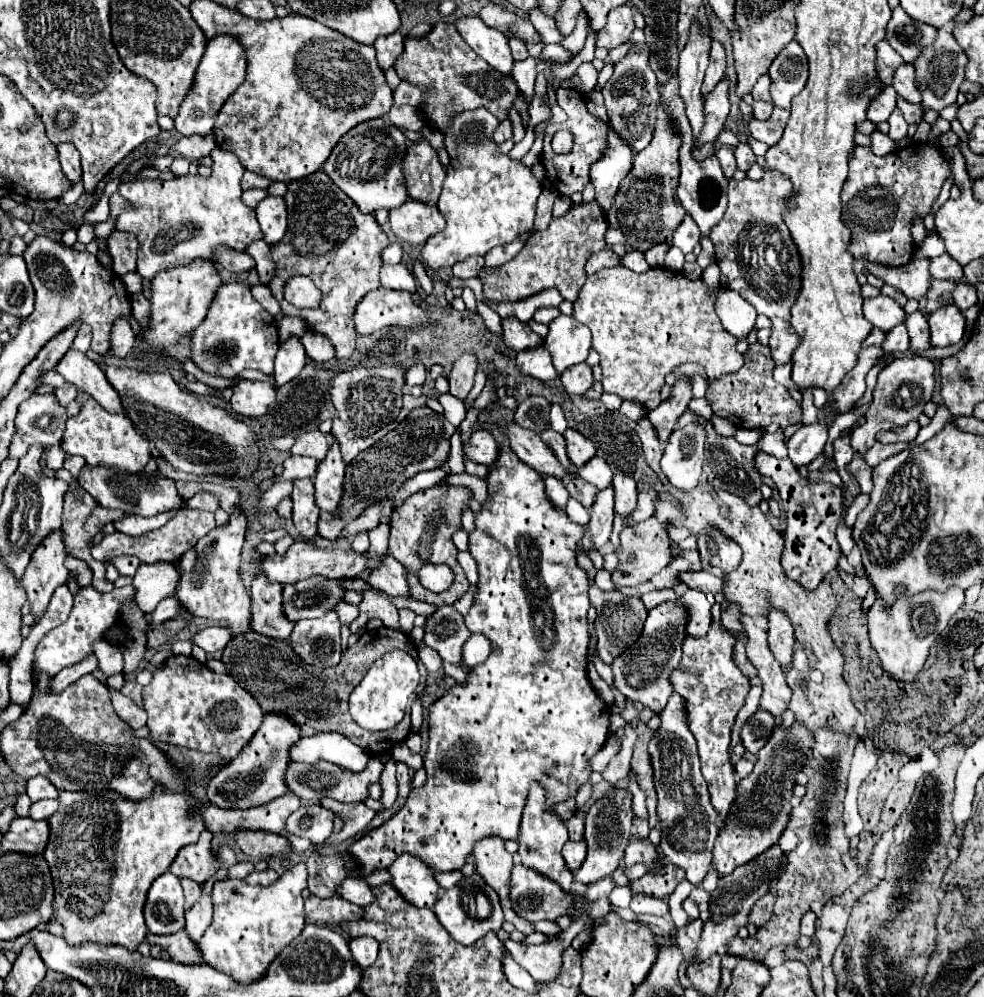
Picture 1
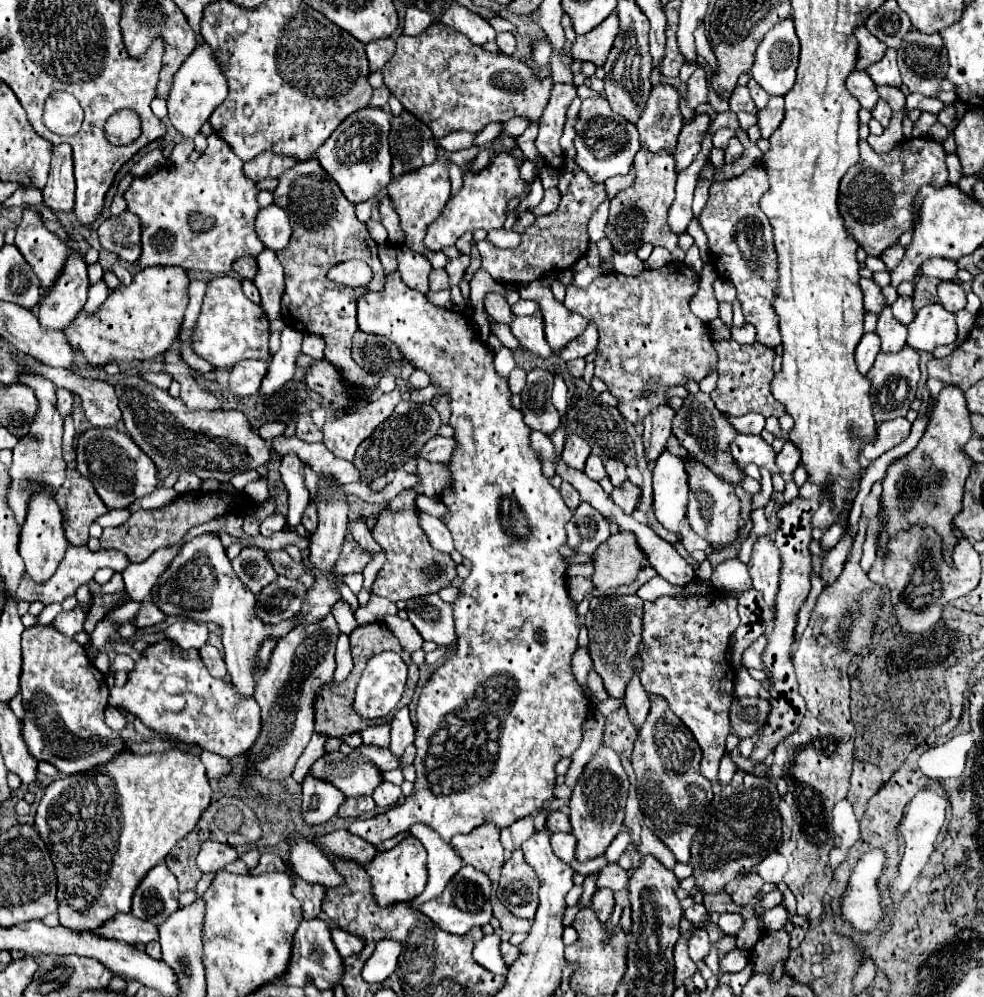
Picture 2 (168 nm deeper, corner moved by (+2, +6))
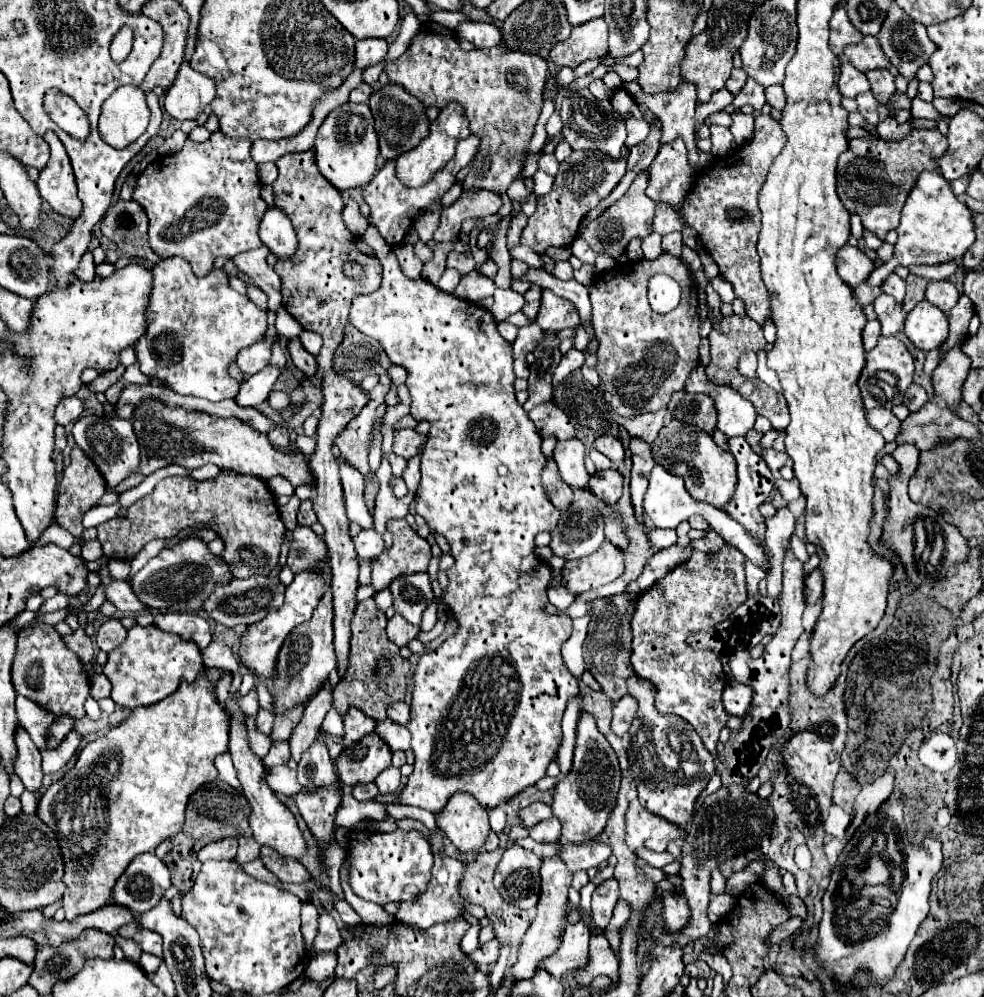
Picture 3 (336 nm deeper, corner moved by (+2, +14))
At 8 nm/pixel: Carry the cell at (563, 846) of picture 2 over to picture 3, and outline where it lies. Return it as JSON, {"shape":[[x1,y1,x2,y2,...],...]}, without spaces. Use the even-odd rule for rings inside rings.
{"shape":[[556,817,540,821,530,829,528,837,532,837,538,843,554,843,560,839,560,821,556,821]]}

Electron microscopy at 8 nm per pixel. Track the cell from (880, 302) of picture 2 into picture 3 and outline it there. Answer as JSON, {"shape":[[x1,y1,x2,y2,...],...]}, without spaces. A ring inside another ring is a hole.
{"shape":[[844,245,844,247,840,247,840,251,836,255,836,267,838,267,838,275,850,287,856,287,856,285,864,283,866,277,872,273,874,261,866,253,862,253,858,247]]}

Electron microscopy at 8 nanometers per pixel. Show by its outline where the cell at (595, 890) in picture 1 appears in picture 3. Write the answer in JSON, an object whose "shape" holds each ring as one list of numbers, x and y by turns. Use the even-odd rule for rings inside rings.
{"shape":[[492,939,492,941,488,941,488,943,480,945,476,951,472,951,468,957,470,957,470,961,472,961,472,963,476,963,478,967,486,967,486,965,494,963,494,961,498,959,498,955,500,955,498,941,496,941,496,939]]}

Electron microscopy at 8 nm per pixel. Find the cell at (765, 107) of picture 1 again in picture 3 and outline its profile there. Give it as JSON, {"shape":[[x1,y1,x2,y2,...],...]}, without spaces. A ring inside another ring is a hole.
{"shape":[[732,69,732,75,730,75,730,79,726,81,726,89,732,93,732,95,736,95,742,87,744,87,744,81,746,81,746,75,742,73,742,69]]}

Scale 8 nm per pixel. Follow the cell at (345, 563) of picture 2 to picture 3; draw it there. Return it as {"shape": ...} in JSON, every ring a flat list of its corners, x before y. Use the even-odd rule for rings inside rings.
{"shape":[[362,529,354,537,354,545,360,559,374,559,384,551,384,539,374,529]]}

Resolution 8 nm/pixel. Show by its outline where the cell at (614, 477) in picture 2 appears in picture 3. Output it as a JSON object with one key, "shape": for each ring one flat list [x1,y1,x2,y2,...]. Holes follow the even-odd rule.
{"shape":[[602,435,602,437,598,437,592,447,598,449,600,453,604,453,612,463,622,463,622,461,624,461,622,443,620,443,620,439,616,439,616,437,612,437,612,435]]}

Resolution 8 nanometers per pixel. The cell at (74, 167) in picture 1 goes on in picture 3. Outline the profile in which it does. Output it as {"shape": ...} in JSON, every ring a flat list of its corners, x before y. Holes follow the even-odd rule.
{"shape":[[48,133,46,137,52,153,50,153,50,161,48,165,40,171,40,177,36,181,38,185,38,191,40,191,40,197,62,217,68,217,68,219,76,219,80,213,82,213,82,201,78,199,78,193,76,193,76,181,73,173,72,165,68,165,68,155,64,153,64,145,60,143,60,139,52,133]]}

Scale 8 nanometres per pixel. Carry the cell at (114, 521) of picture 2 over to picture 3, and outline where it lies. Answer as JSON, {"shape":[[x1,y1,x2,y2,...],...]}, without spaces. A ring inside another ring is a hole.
{"shape":[[108,505,108,507,92,507,88,513,84,513,84,519,82,519,82,527,88,529,88,527,98,527,100,523,104,523,106,519,112,519,116,517,118,509,114,505]]}

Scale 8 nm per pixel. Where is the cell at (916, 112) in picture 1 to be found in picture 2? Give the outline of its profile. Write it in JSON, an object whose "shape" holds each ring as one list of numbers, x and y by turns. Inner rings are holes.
{"shape":[[878,87,878,93,884,101,888,101,888,105,892,107,892,111,902,111,906,107,906,97,900,89,896,87]]}

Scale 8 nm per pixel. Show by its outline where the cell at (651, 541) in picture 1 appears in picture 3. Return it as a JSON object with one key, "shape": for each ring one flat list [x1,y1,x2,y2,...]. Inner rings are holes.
{"shape":[[604,541,596,553,580,561,572,561,572,565,564,565,564,587,572,595,582,595,614,581,622,575,622,571,622,551,610,541]]}

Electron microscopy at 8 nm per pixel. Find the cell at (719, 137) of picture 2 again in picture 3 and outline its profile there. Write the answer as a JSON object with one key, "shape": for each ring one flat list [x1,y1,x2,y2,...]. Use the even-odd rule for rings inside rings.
{"shape":[[718,111,714,115,710,115,706,121,704,121,708,127,710,125,722,125,722,127,730,127,732,125,732,117,726,113,726,111]]}

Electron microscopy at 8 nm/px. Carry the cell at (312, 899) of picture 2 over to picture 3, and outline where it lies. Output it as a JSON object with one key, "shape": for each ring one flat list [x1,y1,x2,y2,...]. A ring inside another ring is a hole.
{"shape":[[262,847,260,859,268,871,272,871,282,883,304,883,310,881,310,873,304,869,304,865,292,857,284,857,276,853,274,849]]}

